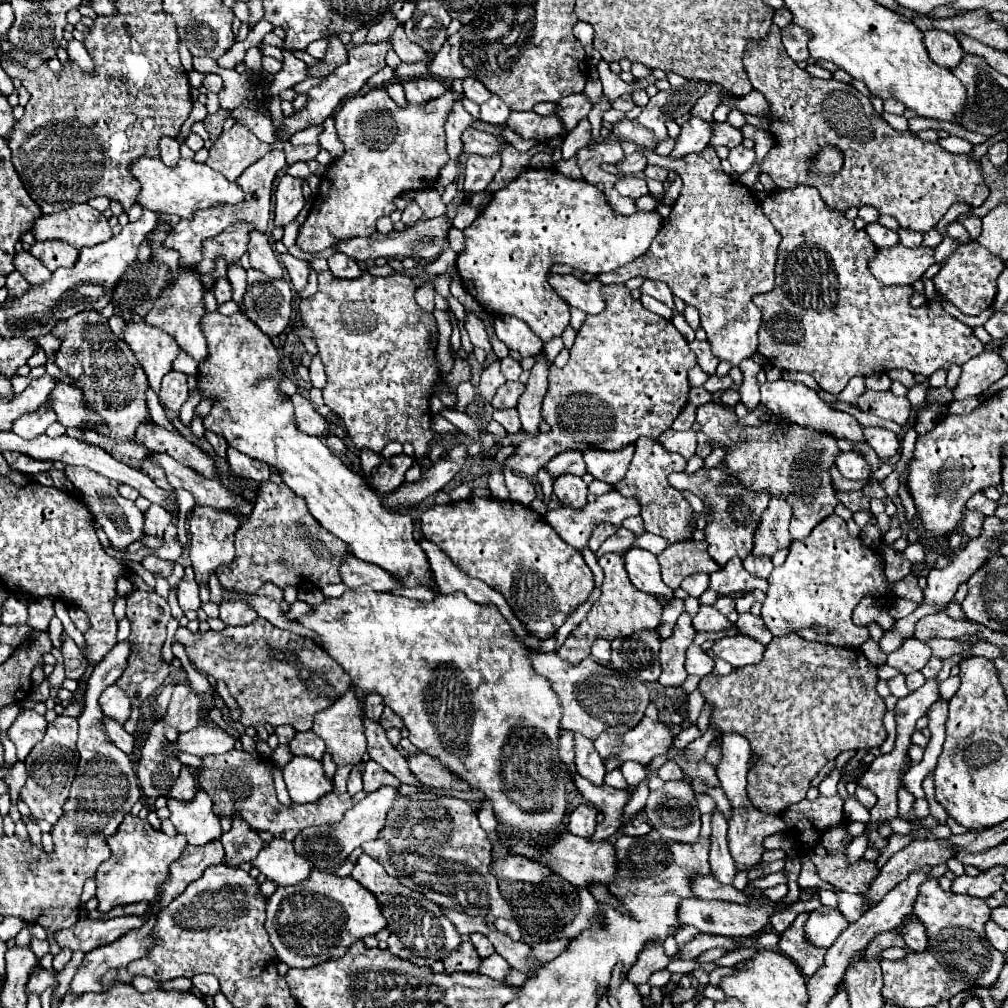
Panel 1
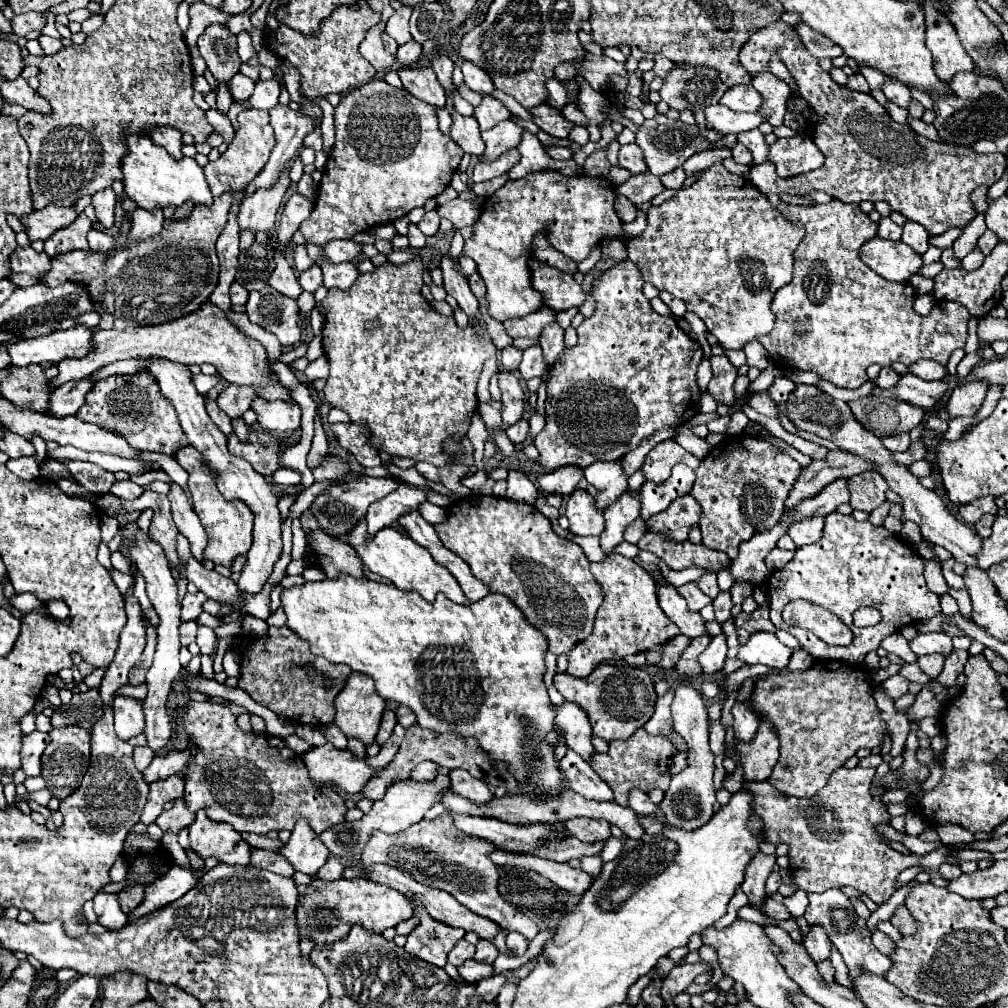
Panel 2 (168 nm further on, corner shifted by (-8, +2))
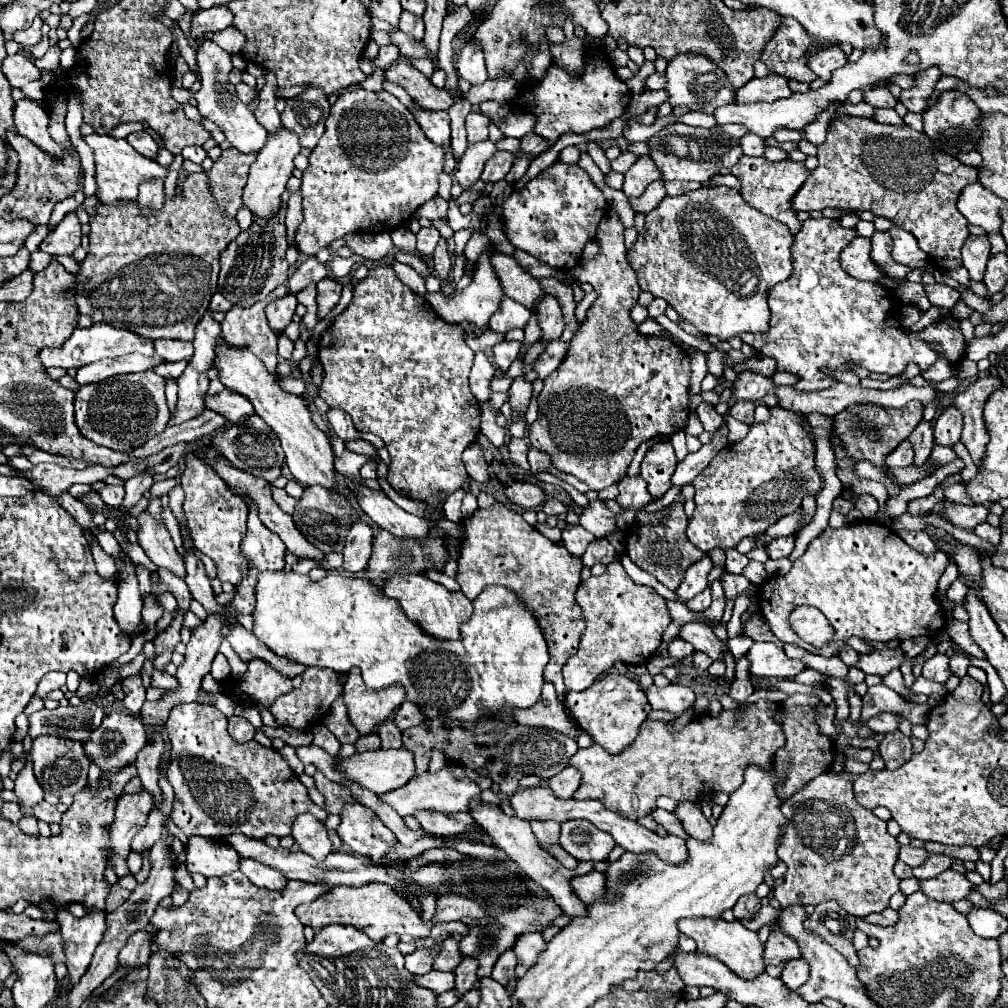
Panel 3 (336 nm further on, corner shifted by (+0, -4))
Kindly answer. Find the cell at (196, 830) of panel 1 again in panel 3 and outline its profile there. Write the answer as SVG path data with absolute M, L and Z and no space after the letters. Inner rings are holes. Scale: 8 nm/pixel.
M191 837L187 847L187 871L201 873L205 877L221 877L239 869L241 857L233 847L213 843L205 837Z

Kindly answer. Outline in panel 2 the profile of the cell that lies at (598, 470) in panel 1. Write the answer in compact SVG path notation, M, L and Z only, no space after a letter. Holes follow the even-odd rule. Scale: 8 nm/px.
M595 461L585 469L585 479L601 491L597 497L597 507L601 511L627 489L627 475L621 461Z

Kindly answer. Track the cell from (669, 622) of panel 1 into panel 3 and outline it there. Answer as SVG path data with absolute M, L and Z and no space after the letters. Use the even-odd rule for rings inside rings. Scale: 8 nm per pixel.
M705 555L703 559L699 559L697 563L693 563L693 565L687 569L685 581L683 581L681 587L675 591L683 603L687 603L687 601L693 599L697 593L701 593L703 589L709 587L707 575L709 575L711 569L713 569L713 561L711 561L709 555Z

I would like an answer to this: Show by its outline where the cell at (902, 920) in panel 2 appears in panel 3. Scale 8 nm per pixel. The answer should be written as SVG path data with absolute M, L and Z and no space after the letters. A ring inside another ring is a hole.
M891 907L885 909L885 911L881 911L881 913L873 913L873 915L864 917L865 921L869 921L869 923L873 923L873 925L881 925L881 927L893 925L893 923L897 923L897 919L899 919L899 915L897 915L897 911L893 911Z

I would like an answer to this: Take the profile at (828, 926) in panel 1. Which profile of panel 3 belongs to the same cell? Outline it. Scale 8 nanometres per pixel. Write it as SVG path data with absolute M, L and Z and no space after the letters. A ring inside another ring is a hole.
M793 959L785 965L783 969L783 975L781 975L781 981L785 983L785 987L789 987L791 991L799 989L805 981L809 979L809 967L803 959Z

